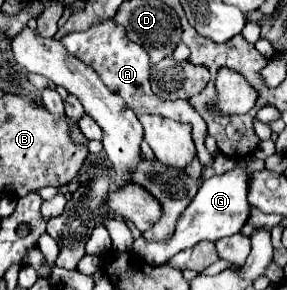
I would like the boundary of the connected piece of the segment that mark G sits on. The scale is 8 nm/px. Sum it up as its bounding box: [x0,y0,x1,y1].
[134,159,250,265]

